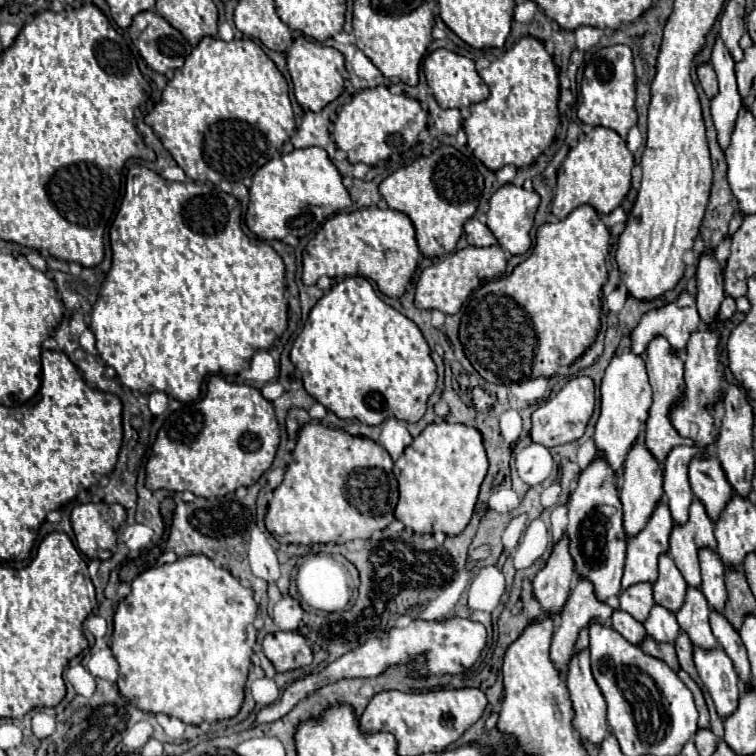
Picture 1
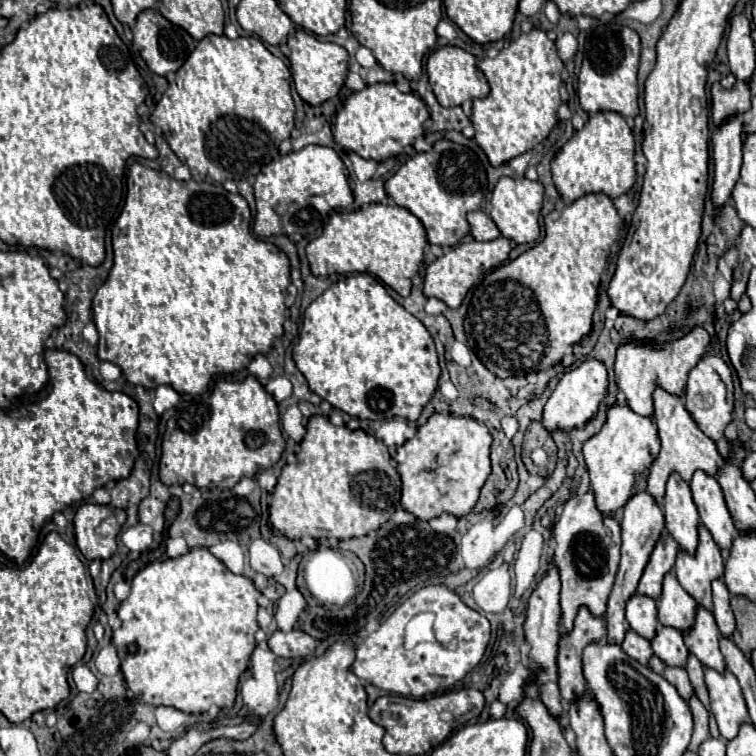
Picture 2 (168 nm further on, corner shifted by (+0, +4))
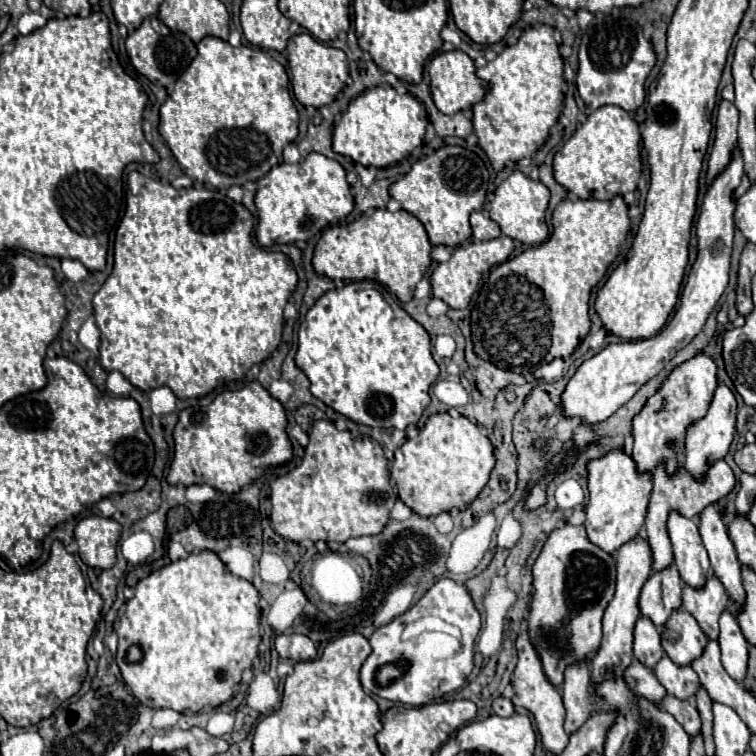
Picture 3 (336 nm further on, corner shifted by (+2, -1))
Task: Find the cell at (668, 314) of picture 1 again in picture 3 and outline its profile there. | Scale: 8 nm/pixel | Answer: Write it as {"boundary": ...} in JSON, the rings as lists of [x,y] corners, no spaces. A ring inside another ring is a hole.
{"boundary":[[[698,354],[696,358],[680,364],[668,380],[664,380],[662,388],[652,396],[642,412],[634,418],[634,462],[640,474],[652,474],[658,466],[664,466],[666,474],[674,476],[680,470],[680,448],[684,446],[686,430],[692,422],[706,416],[708,406],[712,402],[712,394],[716,390],[716,364],[712,358]]]}

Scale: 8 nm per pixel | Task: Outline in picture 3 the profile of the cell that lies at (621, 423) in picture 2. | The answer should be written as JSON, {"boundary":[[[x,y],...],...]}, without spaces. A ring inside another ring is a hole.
{"boundary":[[[614,450],[600,460],[588,464],[588,490],[590,502],[586,504],[586,536],[592,544],[608,554],[614,554],[622,544],[634,540],[644,524],[652,480],[636,474],[634,460],[624,450]]]}

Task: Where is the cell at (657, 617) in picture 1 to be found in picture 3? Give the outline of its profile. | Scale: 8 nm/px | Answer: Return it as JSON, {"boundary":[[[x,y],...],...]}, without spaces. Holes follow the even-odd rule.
{"boundary":[[[664,656],[656,664],[654,674],[660,680],[660,684],[666,688],[666,692],[676,696],[678,700],[694,700],[700,688],[698,674],[690,666],[688,670],[680,670],[680,666],[676,666],[668,656]]]}

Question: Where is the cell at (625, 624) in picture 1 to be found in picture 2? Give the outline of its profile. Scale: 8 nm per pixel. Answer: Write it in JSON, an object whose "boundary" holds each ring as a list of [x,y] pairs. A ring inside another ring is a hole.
{"boundary":[[[628,629],[626,631],[626,637],[624,637],[624,643],[622,643],[622,649],[632,657],[632,659],[638,659],[642,665],[648,665],[648,659],[652,655],[652,649],[650,649],[650,641],[642,635],[638,635],[636,631]]]}

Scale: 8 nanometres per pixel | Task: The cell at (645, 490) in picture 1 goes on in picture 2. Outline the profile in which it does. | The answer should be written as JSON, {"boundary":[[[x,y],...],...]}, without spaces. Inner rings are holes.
{"boundary":[[[636,489],[622,511],[622,559],[620,559],[620,569],[616,575],[616,585],[610,593],[608,609],[606,609],[606,625],[608,625],[608,641],[610,643],[618,643],[618,645],[622,643],[622,637],[628,629],[626,619],[624,619],[626,599],[630,599],[634,595],[636,585],[642,577],[642,569],[646,567],[646,561],[654,549],[654,543],[658,541],[662,531],[664,531],[662,505],[646,489]]]}

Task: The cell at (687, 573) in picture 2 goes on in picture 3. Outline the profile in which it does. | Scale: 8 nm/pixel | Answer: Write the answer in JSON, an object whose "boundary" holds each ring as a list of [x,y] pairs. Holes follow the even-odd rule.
{"boundary":[[[708,578],[704,590],[692,590],[684,586],[682,608],[696,618],[708,640],[718,640],[718,620],[724,610],[728,610],[728,598],[724,598],[724,586],[716,578]]]}

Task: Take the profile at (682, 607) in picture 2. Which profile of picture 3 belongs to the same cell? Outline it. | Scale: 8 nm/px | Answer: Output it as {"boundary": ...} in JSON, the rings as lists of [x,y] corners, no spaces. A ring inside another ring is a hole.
{"boundary":[[[676,610],[660,634],[666,656],[678,666],[690,666],[708,644],[708,638],[704,638],[704,632],[686,610]]]}

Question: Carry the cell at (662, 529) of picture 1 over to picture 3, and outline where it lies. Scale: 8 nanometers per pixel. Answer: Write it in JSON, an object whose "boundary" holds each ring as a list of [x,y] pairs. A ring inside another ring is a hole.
{"boundary":[[[676,568],[664,574],[652,574],[640,592],[640,612],[650,618],[654,626],[664,626],[674,610],[682,608],[682,582]]]}

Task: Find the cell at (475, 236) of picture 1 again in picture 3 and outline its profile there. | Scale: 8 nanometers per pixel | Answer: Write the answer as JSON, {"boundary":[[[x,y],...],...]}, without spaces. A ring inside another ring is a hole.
{"boundary":[[[474,212],[470,216],[470,224],[472,224],[476,240],[492,240],[502,234],[500,226],[494,220],[490,220],[484,212]]]}

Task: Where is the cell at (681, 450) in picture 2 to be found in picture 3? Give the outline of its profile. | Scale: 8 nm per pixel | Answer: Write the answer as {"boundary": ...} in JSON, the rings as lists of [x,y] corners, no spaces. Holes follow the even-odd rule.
{"boundary":[[[722,460],[716,462],[716,466],[712,466],[712,470],[708,470],[708,482],[692,482],[692,478],[688,478],[688,474],[684,474],[680,470],[680,474],[676,474],[676,478],[664,478],[664,474],[660,474],[660,470],[656,470],[656,478],[654,478],[654,490],[650,496],[650,504],[648,504],[648,514],[646,514],[646,542],[652,550],[652,572],[662,572],[664,568],[672,566],[672,552],[670,552],[670,538],[666,532],[666,520],[670,512],[678,512],[684,518],[690,520],[698,520],[700,512],[726,498],[736,486],[736,478],[732,468]]]}

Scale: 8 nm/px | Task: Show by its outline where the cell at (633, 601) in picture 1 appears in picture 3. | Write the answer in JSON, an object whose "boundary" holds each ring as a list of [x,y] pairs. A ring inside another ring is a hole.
{"boundary":[[[640,618],[634,628],[634,658],[646,668],[654,668],[662,660],[664,650],[660,646],[660,632],[648,618]]]}

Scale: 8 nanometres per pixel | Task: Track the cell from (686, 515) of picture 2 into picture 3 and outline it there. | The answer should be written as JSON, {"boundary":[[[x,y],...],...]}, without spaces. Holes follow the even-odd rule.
{"boundary":[[[670,514],[668,536],[674,548],[674,566],[678,568],[682,582],[692,588],[704,588],[712,572],[698,524],[688,522],[688,518],[680,518],[680,514]]]}

